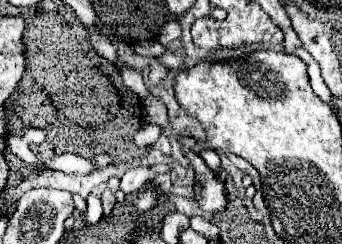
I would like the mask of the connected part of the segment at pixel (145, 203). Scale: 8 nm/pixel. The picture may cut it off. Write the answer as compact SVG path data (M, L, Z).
M145 188L143 192L139 192L139 194L135 196L135 208L137 208L137 210L149 210L149 208L153 208L155 204L157 204L157 194L155 194L153 188Z

